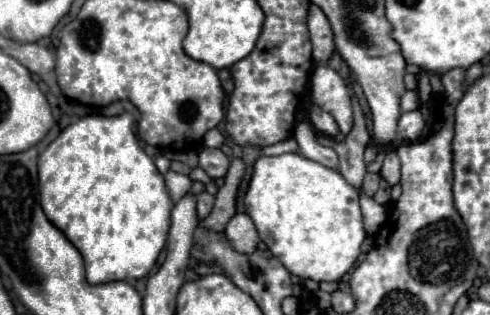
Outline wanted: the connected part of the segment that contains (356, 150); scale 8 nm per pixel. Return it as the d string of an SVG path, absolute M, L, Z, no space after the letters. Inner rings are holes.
M351 90L351 100L353 100L353 116L355 116L355 126L347 134L347 138L335 146L335 152L339 156L339 174L359 192L361 182L365 176L365 162L363 162L363 152L367 142L371 140L367 128L365 128L365 118L361 112L361 106L357 102L357 96Z

